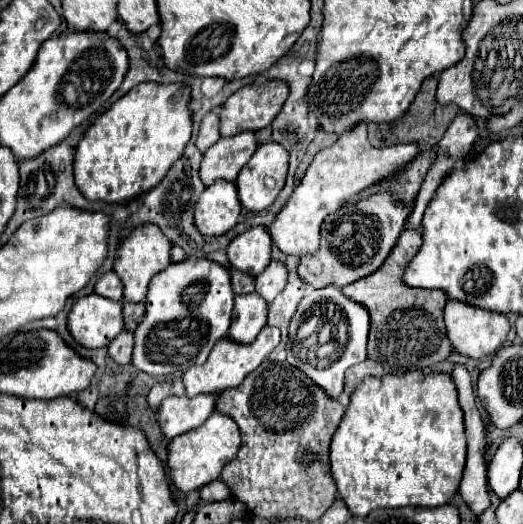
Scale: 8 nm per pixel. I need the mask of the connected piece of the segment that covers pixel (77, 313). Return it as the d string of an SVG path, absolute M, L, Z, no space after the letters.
M97 293L79 297L67 317L67 329L81 347L107 347L123 331L121 311L119 301L105 299Z

